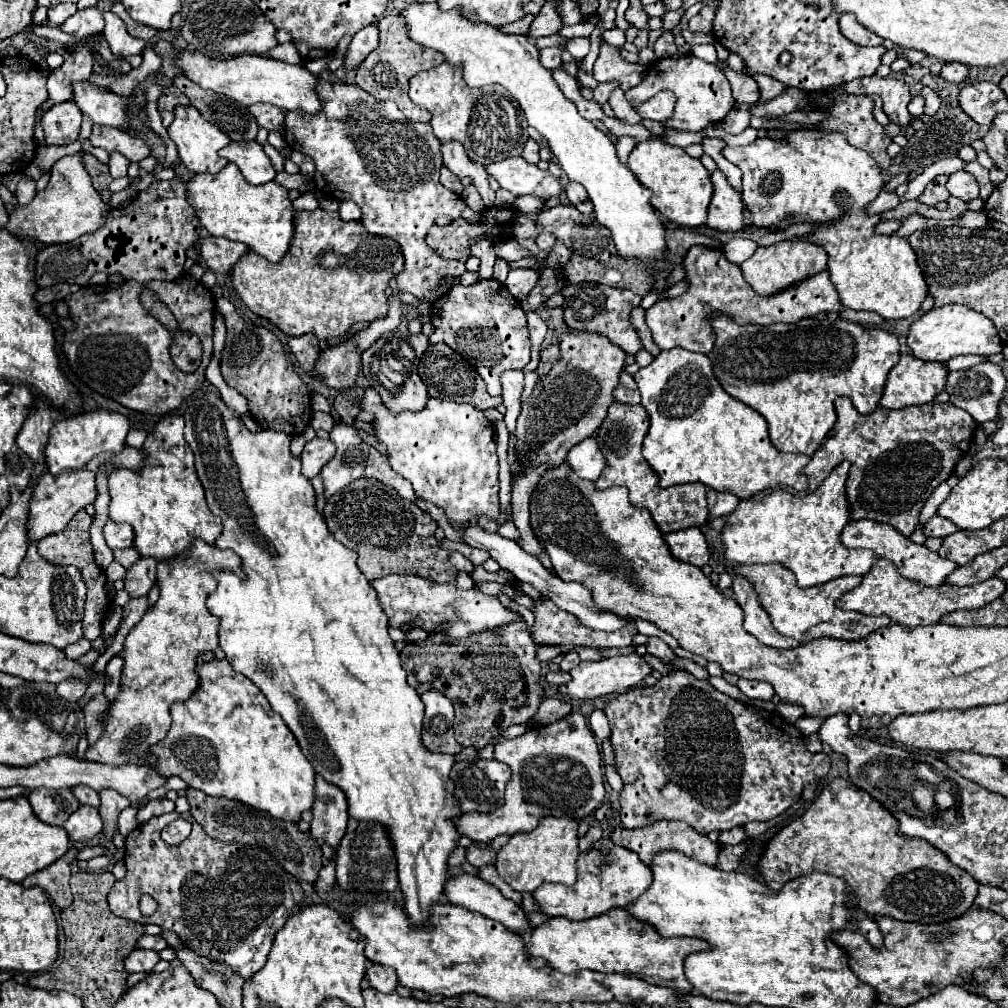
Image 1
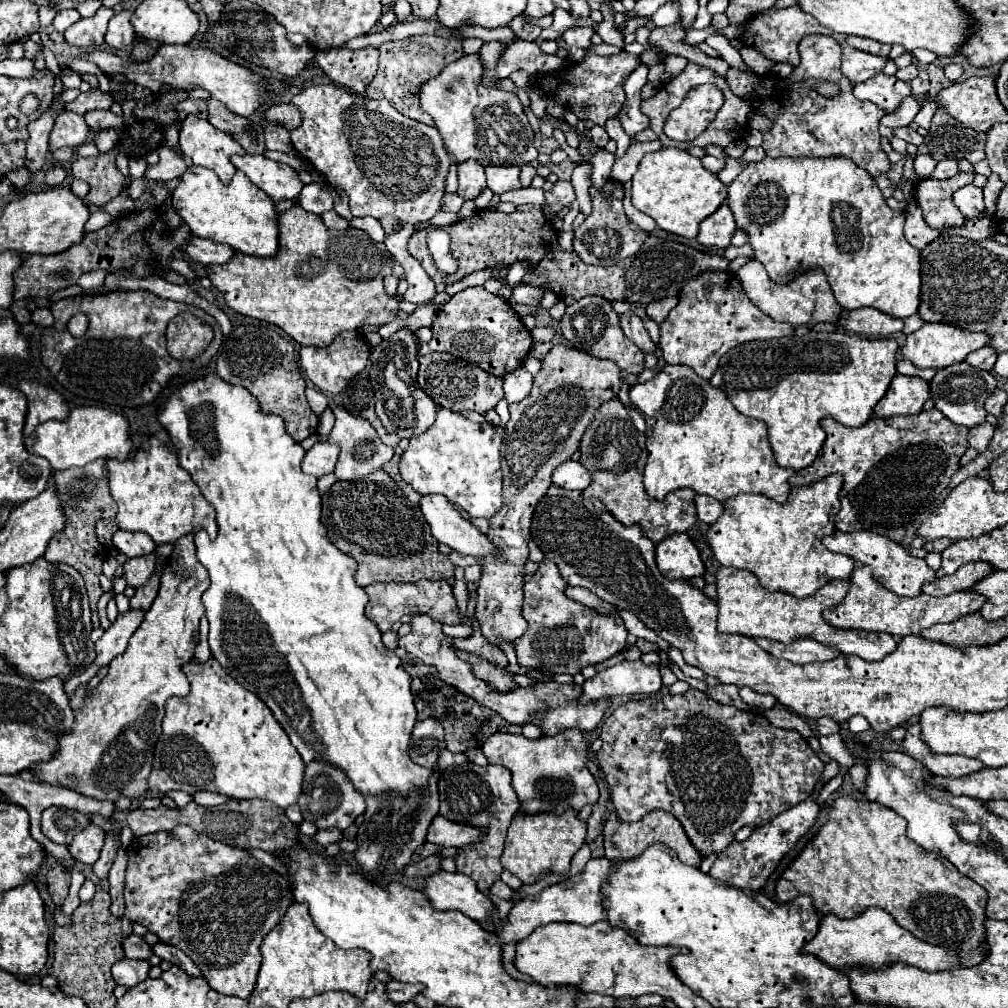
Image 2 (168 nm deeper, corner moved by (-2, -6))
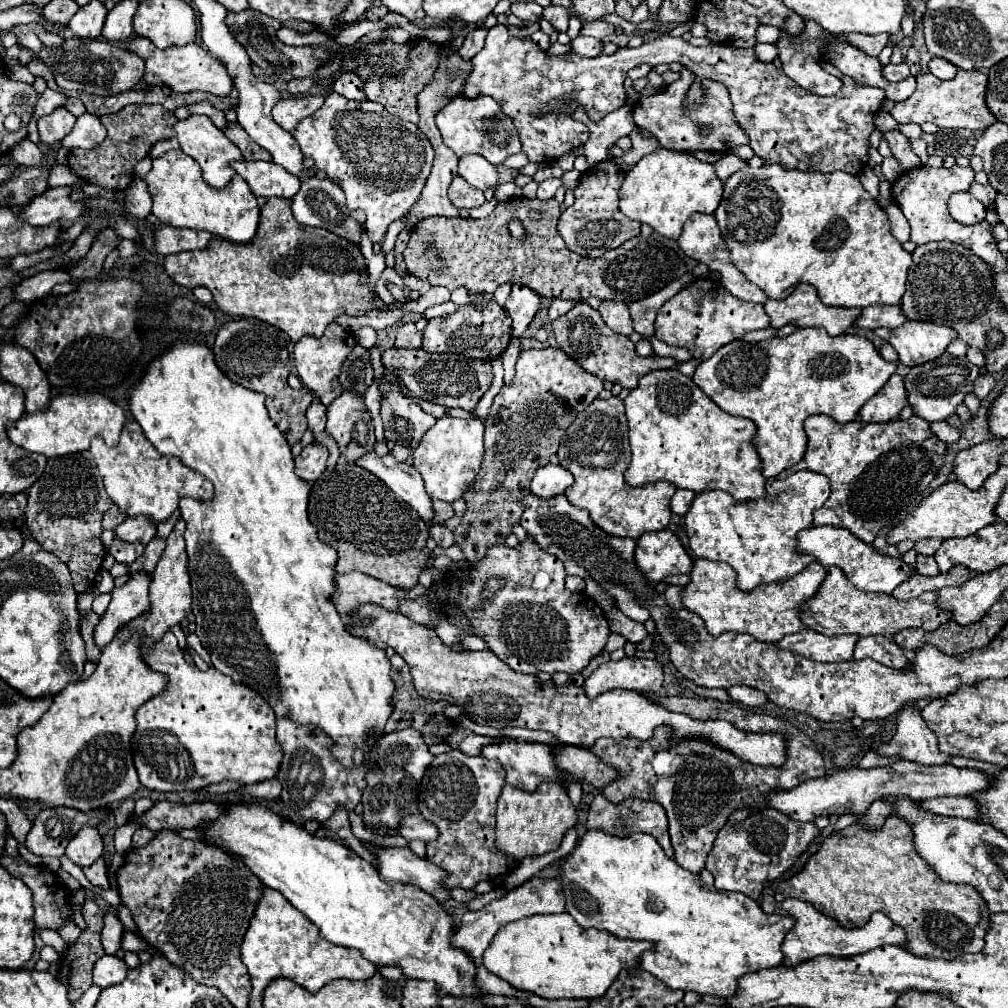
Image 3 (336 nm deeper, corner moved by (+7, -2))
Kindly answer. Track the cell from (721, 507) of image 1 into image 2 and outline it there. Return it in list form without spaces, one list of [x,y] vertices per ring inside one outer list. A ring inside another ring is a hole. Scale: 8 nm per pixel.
[[[696,494],[694,496],[694,504],[696,504],[696,512],[698,512],[698,518],[706,524],[712,524],[718,516],[720,516],[720,510],[722,510],[722,502],[714,500],[714,498],[708,498],[708,496],[700,496]]]

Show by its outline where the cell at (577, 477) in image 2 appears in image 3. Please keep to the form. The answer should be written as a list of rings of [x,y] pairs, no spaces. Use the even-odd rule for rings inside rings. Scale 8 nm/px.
[[[559,464],[541,466],[531,482],[531,492],[543,498],[551,498],[555,494],[563,494],[573,484],[573,474],[567,472]]]

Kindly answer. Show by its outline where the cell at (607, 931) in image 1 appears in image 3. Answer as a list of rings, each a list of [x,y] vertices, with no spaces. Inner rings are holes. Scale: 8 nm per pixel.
[[[571,914],[529,916],[503,926],[483,954],[489,972],[543,998],[599,998],[619,978],[621,970],[639,968],[641,952],[653,950],[653,942],[619,940],[611,932],[581,928]]]

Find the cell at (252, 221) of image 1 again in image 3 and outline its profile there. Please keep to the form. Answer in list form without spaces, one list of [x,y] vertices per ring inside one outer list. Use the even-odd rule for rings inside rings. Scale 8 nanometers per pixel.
[[[171,150],[153,160],[151,172],[145,176],[149,192],[153,196],[153,216],[173,228],[207,230],[217,238],[247,244],[257,234],[259,206],[251,194],[247,182],[235,174],[225,188],[213,188],[203,182],[203,174],[193,158],[181,150]]]

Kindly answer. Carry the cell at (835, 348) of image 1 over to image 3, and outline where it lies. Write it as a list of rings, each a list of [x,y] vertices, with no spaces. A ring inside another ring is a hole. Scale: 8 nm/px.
[[[799,328],[791,336],[773,338],[765,342],[749,344],[745,340],[735,340],[723,348],[719,348],[709,360],[701,362],[693,374],[693,382],[727,414],[749,418],[757,424],[755,448],[763,462],[763,476],[773,478],[787,466],[797,464],[807,446],[807,436],[803,428],[803,420],[813,414],[825,414],[835,422],[851,422],[857,418],[861,406],[871,400],[889,380],[889,376],[897,370],[895,364],[885,362],[879,350],[863,336],[841,334],[831,338],[821,328]],[[747,360],[747,362],[745,362]],[[753,362],[753,368],[745,364]]]

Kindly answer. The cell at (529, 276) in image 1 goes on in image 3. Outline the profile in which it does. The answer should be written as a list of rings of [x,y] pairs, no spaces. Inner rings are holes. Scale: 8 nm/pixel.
[[[515,284],[509,300],[505,302],[505,312],[513,320],[513,336],[521,336],[531,320],[535,318],[535,312],[539,310],[541,296],[537,296],[531,288],[523,284]]]

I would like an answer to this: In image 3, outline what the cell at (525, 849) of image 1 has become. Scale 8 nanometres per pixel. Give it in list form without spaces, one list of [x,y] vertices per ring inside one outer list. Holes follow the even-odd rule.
[[[543,782],[537,792],[529,794],[511,784],[507,784],[499,796],[497,804],[497,850],[509,854],[515,862],[523,862],[527,856],[547,854],[559,848],[567,830],[575,828],[577,810],[571,804],[567,792],[561,784]]]

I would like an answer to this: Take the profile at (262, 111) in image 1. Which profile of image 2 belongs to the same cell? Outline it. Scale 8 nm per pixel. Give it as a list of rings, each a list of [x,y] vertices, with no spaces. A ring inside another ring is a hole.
[[[278,104],[278,106],[272,106],[266,110],[266,118],[268,122],[272,124],[280,124],[280,126],[286,126],[288,130],[292,128],[298,128],[302,124],[302,114],[296,106],[292,104]]]

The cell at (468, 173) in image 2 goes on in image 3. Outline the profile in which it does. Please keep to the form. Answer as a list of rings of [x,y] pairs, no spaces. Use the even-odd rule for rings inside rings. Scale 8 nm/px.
[[[455,176],[451,186],[449,186],[449,198],[459,208],[475,208],[475,206],[485,204],[483,192],[471,188],[469,182],[465,178],[459,178],[459,176]]]

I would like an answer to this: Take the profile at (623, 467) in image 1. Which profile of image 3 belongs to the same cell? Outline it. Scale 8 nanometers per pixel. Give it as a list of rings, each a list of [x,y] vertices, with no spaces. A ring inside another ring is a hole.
[[[617,396],[609,400],[593,400],[591,406],[565,430],[557,456],[559,464],[575,476],[573,486],[565,490],[569,502],[579,508],[587,508],[591,520],[607,534],[637,540],[647,532],[667,528],[673,516],[671,494],[675,494],[677,488],[663,480],[639,488],[625,482],[625,472],[631,462],[629,426],[625,406]]]

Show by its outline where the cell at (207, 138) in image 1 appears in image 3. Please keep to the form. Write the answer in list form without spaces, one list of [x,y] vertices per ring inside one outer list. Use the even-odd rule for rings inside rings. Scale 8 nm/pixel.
[[[191,114],[185,120],[177,120],[175,122],[175,132],[177,132],[177,140],[181,150],[195,158],[201,166],[203,178],[205,182],[209,182],[213,188],[223,188],[235,174],[235,170],[229,166],[231,160],[243,160],[241,150],[219,130],[213,126],[213,122],[207,116],[199,116],[199,114]]]

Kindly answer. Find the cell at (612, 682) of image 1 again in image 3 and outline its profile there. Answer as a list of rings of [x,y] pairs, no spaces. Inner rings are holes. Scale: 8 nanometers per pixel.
[[[621,658],[601,664],[585,680],[583,690],[587,698],[597,698],[599,694],[623,688],[635,692],[657,692],[663,684],[663,666],[657,660],[645,658]]]

